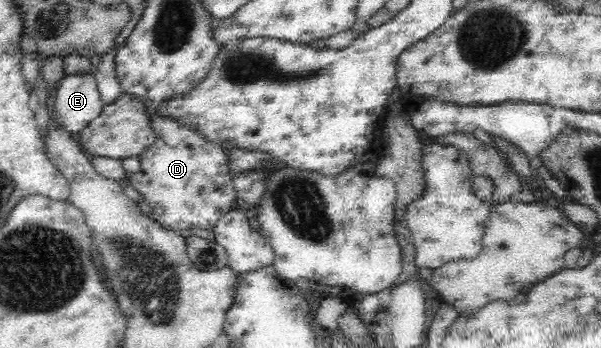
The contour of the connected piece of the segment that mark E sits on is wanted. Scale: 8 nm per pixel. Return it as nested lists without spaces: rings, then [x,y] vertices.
[[[94,67],[85,75],[67,75],[60,81],[52,115],[65,132],[77,134],[95,119],[104,103],[101,101]]]

